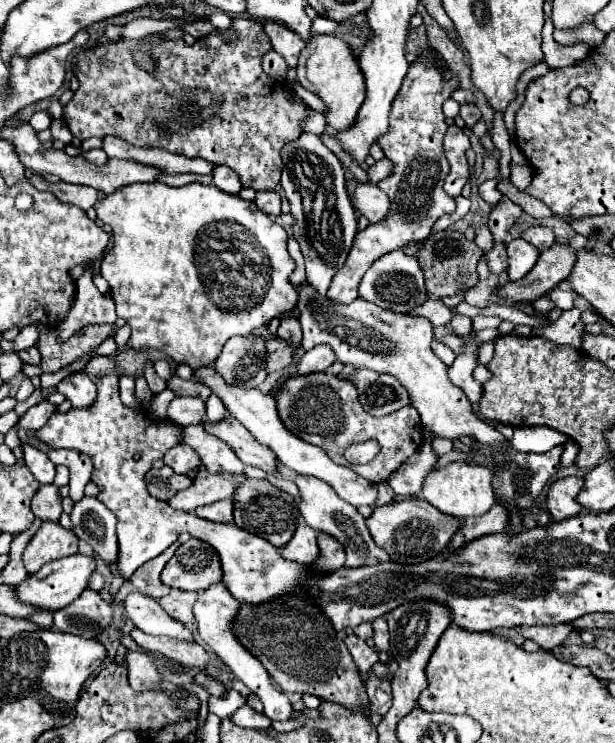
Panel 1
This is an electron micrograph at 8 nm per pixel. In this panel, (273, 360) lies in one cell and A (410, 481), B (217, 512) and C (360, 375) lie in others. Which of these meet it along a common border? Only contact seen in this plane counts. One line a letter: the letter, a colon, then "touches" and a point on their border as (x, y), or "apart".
A: apart
B: apart
C: apart

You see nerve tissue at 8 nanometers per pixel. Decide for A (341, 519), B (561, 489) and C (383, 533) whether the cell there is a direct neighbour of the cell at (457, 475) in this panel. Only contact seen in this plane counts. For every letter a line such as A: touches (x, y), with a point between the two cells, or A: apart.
A: apart
B: apart
C: touches (439, 509)

